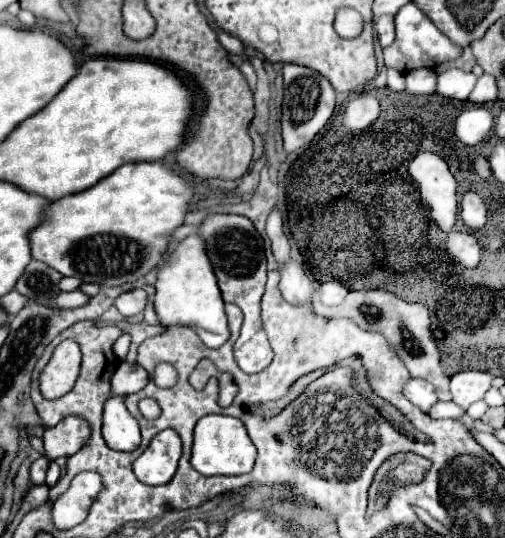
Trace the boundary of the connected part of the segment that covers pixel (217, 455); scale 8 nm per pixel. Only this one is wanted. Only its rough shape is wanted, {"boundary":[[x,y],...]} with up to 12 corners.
{"boundary":[[206,414],[192,466],[204,476],[252,470],[256,446],[238,418]]}

